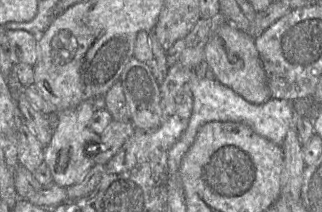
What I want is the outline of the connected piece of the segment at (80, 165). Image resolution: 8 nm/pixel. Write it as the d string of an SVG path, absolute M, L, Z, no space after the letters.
M84 101L78 106L57 112L57 121L50 143L44 148L44 163L47 165L55 185L68 188L82 181L86 173L95 165L87 148L99 143L100 136L90 129L90 121L95 112L92 101Z

